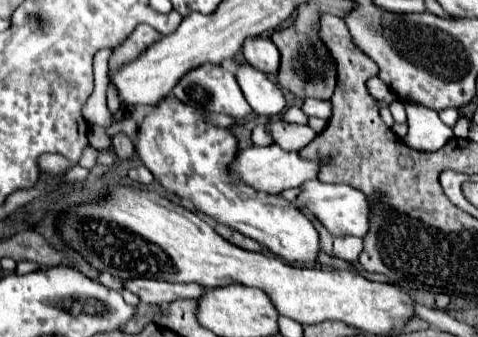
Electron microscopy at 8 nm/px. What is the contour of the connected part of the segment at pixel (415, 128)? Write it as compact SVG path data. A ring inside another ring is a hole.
M408 99L400 101L404 103L408 115L408 137L404 139L406 145L410 145L416 151L436 151L454 137L452 129L448 129L440 121L438 111Z

